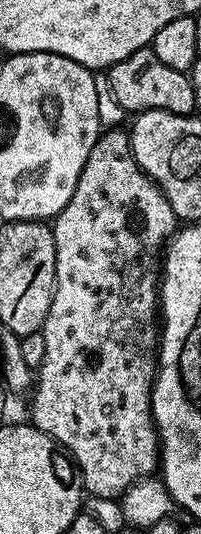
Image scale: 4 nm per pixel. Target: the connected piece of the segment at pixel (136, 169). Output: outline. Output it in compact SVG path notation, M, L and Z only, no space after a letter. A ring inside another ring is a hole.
M105 130L97 137L95 146L91 146L91 154L87 154L87 162L83 166L83 170L79 174L79 182L75 182L75 194L71 194L71 202L67 202L67 206L63 206L63 210L58 216L53 217L51 221L53 237L55 238L55 278L53 279L53 297L51 298L51 306L47 310L47 318L45 325L41 328L43 334L43 358L41 359L40 368L35 372L35 387L31 393L33 399L33 416L31 423L39 430L43 430L52 438L64 451L68 452L78 473L79 479L83 485L84 491L90 497L101 496L104 499L120 498L125 495L126 490L133 485L135 480L148 477L149 472L158 467L159 464L159 441L153 423L153 415L151 413L151 393L153 391L153 377L157 371L157 354L159 351L159 260L153 255L160 253L166 247L167 241L178 231L179 221L177 216L171 210L171 202L167 202L167 198L161 193L161 188L145 171L139 167L133 160L133 151L129 145L129 133L125 130Z

